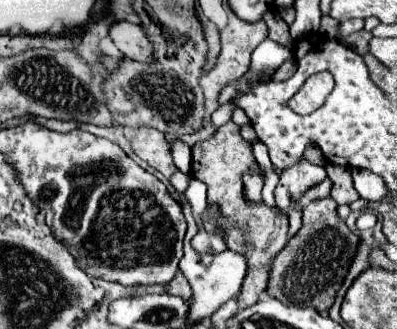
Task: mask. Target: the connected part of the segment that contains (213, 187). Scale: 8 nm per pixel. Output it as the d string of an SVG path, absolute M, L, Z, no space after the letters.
M233 121L221 125L217 133L203 143L197 143L193 147L193 177L207 185L207 205L217 205L217 215L209 219L209 215L203 211L203 227L215 229L215 221L223 219L223 225L227 229L227 245L231 251L243 253L247 257L247 277L243 281L241 293L239 293L239 309L251 307L259 301L259 297L265 293L269 283L269 269L275 255L287 245L287 217L283 217L279 211L269 209L265 203L259 205L243 205L243 171L251 169L255 165L253 147L249 141L245 141L239 135L239 125Z

